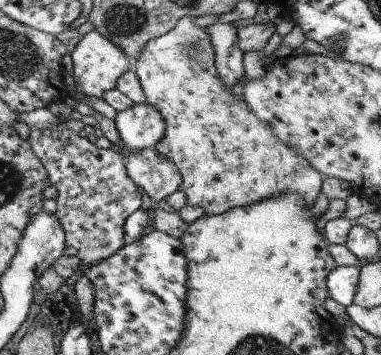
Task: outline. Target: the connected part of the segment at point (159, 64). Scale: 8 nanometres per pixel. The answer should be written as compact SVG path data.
M183 16L182 19L176 23L170 32L165 32L162 36L150 39L146 46L142 49L136 62L136 72L138 80L141 82L146 101L157 110L160 110L165 120L165 133L164 138L155 144L155 147L160 151L162 156L169 158L180 171L183 176L182 184L179 190L184 191L187 195L187 205L200 206L204 208L204 215L219 215L231 208L243 207L249 205L263 198L270 198L271 196L283 193L284 191L296 191L302 195L303 201L310 207L314 204L316 197L321 192L323 179L321 174L304 158L300 153L297 153L289 144L286 144L276 133L273 131L272 125L260 120L254 111L248 106L246 101L236 98L232 94L232 88L227 87L217 74L215 65L215 50L211 43L209 32L206 28L200 27L193 20L193 16Z

